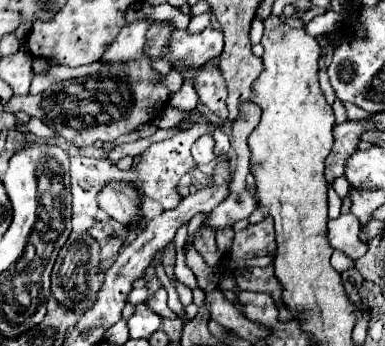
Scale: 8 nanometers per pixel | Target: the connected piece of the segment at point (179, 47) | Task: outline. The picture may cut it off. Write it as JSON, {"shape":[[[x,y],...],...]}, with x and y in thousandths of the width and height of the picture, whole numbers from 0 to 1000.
{"shape":[[[538,78],[522,95],[491,95],[486,84],[449,84],[434,147],[418,171],[434,171],[449,194],[481,188],[496,199],[522,194],[538,171],[579,147],[579,95]]]}

